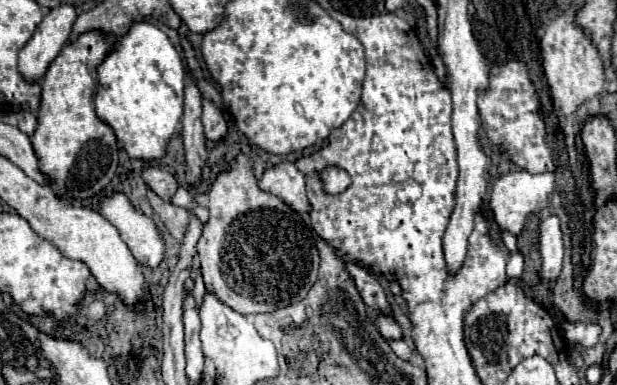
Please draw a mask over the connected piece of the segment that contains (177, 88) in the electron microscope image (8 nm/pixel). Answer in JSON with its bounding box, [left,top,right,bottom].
[96,21,184,159]

